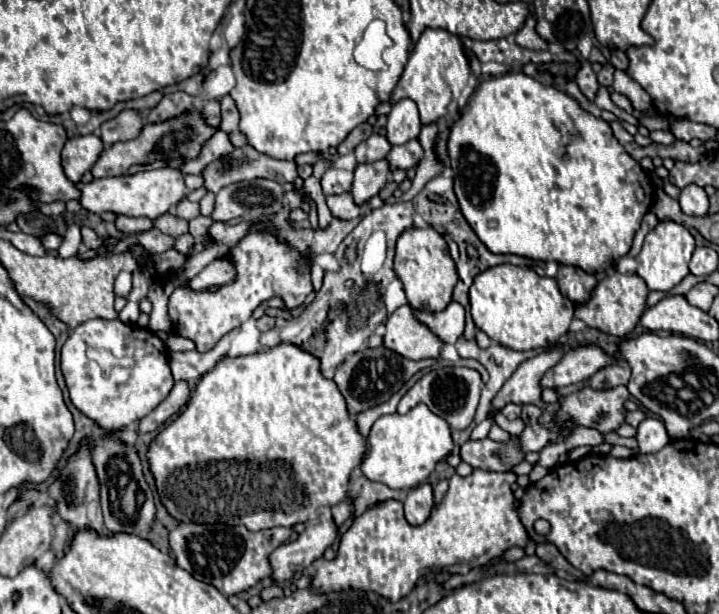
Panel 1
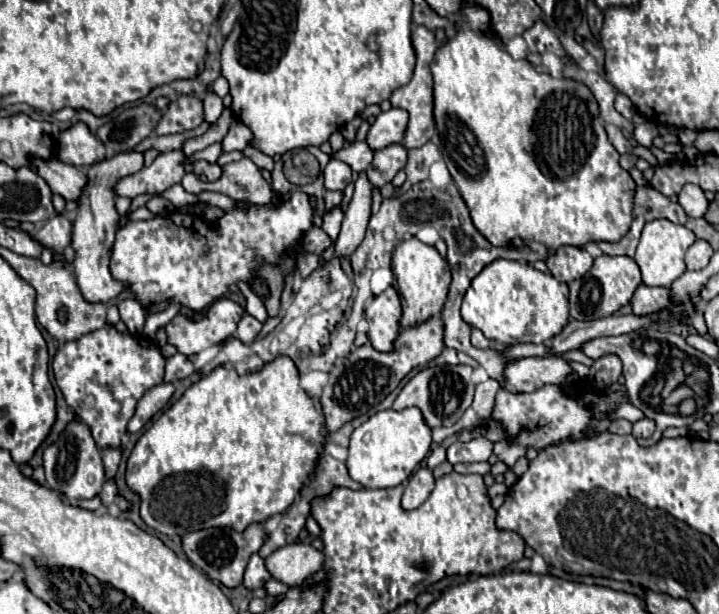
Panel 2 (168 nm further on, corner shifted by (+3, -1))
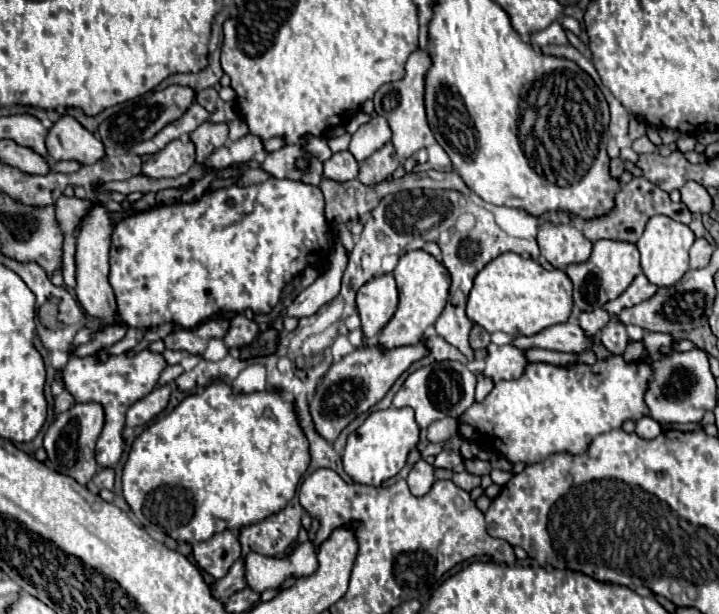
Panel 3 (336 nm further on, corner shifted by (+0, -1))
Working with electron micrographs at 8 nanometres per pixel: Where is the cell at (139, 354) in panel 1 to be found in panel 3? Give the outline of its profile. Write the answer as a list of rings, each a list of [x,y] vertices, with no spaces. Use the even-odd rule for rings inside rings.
[[[142,350],[140,354],[128,358],[124,354],[110,356],[106,362],[98,362],[96,356],[76,358],[70,354],[70,360],[62,372],[68,392],[76,398],[76,402],[100,402],[106,410],[106,424],[96,442],[96,462],[100,468],[112,468],[118,464],[124,448],[122,428],[126,410],[138,400],[150,394],[156,388],[160,372],[166,368],[166,360],[162,354],[154,354],[150,350]]]

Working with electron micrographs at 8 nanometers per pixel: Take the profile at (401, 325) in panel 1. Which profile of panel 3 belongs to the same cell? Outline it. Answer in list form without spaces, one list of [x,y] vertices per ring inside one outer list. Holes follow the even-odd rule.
[[[380,274],[360,286],[356,292],[356,308],[362,320],[362,332],[368,340],[376,340],[398,306],[398,288],[392,274]]]

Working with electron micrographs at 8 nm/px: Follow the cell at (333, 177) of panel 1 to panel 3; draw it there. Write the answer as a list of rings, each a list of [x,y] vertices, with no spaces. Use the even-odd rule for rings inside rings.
[[[346,150],[346,152],[336,152],[324,162],[324,176],[330,180],[346,182],[356,178],[359,173],[359,163],[356,158]]]

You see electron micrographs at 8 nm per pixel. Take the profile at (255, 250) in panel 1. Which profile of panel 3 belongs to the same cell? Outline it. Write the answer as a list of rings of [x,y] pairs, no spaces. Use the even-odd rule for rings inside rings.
[[[208,320],[196,328],[180,328],[180,330],[174,330],[172,334],[168,334],[164,338],[164,344],[166,348],[170,350],[186,350],[188,354],[198,354],[202,356],[208,342],[212,338],[222,338],[228,330],[228,322],[226,320]]]

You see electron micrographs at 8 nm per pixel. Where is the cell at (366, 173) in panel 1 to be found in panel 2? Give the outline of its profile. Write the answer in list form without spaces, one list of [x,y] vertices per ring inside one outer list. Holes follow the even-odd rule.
[[[361,172],[355,180],[353,200],[345,208],[341,234],[335,242],[337,256],[349,256],[365,238],[367,222],[371,218],[371,198],[373,198],[373,186],[367,182],[367,174]]]

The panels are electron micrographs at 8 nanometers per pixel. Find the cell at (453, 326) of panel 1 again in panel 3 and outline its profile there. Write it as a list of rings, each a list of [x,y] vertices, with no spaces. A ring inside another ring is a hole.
[[[418,342],[414,346],[400,346],[392,348],[388,352],[382,352],[380,346],[370,346],[370,348],[358,348],[352,354],[344,356],[340,362],[332,364],[330,370],[324,374],[320,386],[316,388],[312,400],[308,402],[312,422],[316,432],[328,440],[334,442],[338,434],[350,424],[356,416],[368,412],[376,402],[380,402],[390,386],[396,382],[396,378],[416,360],[424,358],[426,346],[424,342]]]

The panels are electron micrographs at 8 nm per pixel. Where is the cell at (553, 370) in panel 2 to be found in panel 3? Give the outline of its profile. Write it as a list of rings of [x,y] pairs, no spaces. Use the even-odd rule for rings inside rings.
[[[488,344],[488,354],[484,358],[486,368],[484,368],[484,376],[492,378],[494,382],[500,380],[516,380],[522,376],[524,368],[526,368],[526,358],[524,358],[524,350],[518,350],[514,346],[496,346],[496,344]]]

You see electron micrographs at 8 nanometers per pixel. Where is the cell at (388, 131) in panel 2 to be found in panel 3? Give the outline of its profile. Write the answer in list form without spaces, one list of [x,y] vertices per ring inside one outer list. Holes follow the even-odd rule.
[[[374,116],[370,122],[362,124],[350,140],[350,152],[354,154],[354,158],[358,162],[366,160],[370,154],[374,154],[374,150],[382,148],[386,142],[390,142],[392,138],[392,130],[386,122],[386,118],[382,116]]]

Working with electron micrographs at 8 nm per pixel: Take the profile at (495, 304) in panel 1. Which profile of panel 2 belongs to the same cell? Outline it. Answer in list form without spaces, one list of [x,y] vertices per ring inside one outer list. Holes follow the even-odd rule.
[[[495,260],[485,266],[467,288],[461,306],[463,320],[479,328],[489,340],[515,344],[543,344],[563,330],[569,318],[567,284],[557,282],[551,274],[543,274],[529,264],[513,260]]]

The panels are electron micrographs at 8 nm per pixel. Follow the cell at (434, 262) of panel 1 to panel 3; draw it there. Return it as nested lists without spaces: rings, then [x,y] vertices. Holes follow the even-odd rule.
[[[412,250],[404,254],[392,274],[398,284],[398,308],[390,318],[390,322],[380,330],[378,346],[382,350],[418,344],[424,336],[424,330],[432,326],[436,318],[442,314],[448,302],[448,288],[450,288],[450,278],[446,268],[424,250]]]

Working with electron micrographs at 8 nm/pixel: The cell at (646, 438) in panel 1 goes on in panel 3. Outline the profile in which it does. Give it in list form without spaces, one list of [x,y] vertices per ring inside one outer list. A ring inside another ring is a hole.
[[[644,416],[644,418],[640,418],[640,420],[636,422],[636,434],[638,434],[640,438],[652,440],[652,438],[656,438],[660,432],[662,432],[662,426],[660,426],[654,418],[650,418],[650,416]]]

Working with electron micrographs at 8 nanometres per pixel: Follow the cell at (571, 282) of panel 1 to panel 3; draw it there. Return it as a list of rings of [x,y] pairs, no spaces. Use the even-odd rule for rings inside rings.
[[[544,220],[538,226],[536,242],[542,256],[554,266],[564,268],[574,262],[586,262],[592,252],[592,242],[576,228],[574,220],[552,222]]]

